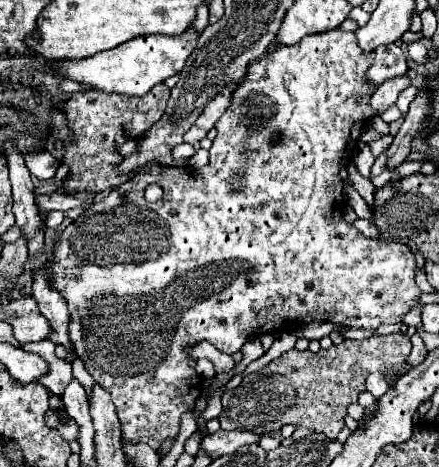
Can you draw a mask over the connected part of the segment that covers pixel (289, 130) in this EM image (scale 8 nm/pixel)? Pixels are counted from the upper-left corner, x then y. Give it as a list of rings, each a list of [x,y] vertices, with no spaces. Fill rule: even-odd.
[[[340,28],[328,30],[326,34],[312,34],[312,36],[306,36],[306,38],[302,38],[302,42],[296,44],[296,46],[280,46],[280,48],[274,50],[272,54],[268,54],[268,56],[264,56],[264,58],[258,58],[258,60],[252,60],[250,66],[248,66],[248,76],[246,76],[246,80],[244,80],[242,84],[238,84],[238,88],[236,88],[234,94],[232,94],[230,106],[226,108],[226,112],[224,112],[224,114],[220,116],[220,120],[216,122],[218,134],[216,134],[216,138],[212,140],[210,162],[208,162],[204,168],[193,170],[189,167],[148,166],[146,170],[140,170],[140,172],[134,176],[134,182],[126,182],[126,186],[120,186],[118,190],[114,190],[114,194],[108,194],[106,198],[100,198],[100,200],[96,200],[92,206],[88,206],[88,208],[86,208],[70,226],[66,226],[66,230],[62,232],[60,244],[56,244],[54,254],[48,258],[48,262],[50,262],[50,266],[48,266],[48,270],[50,270],[50,282],[52,282],[52,286],[56,286],[56,288],[60,290],[60,294],[62,294],[62,296],[66,298],[66,302],[68,302],[68,310],[70,310],[70,330],[68,330],[68,332],[70,332],[72,344],[76,346],[76,356],[80,356],[80,358],[84,360],[84,366],[86,366],[86,370],[88,370],[90,374],[102,374],[102,388],[104,388],[106,392],[110,392],[110,396],[112,396],[112,402],[114,402],[114,406],[116,406],[116,414],[118,414],[120,424],[122,424],[122,440],[124,440],[124,442],[128,442],[128,444],[140,444],[140,442],[144,442],[144,444],[148,444],[150,448],[160,450],[160,444],[162,444],[166,438],[176,438],[176,436],[178,436],[178,430],[180,430],[180,416],[182,416],[186,410],[190,410],[190,408],[194,406],[194,402],[196,402],[196,398],[200,396],[200,390],[202,390],[200,376],[198,376],[196,370],[194,370],[196,360],[190,358],[188,354],[184,354],[184,350],[182,350],[182,346],[186,346],[186,344],[190,344],[190,342],[208,340],[208,342],[214,344],[220,352],[224,352],[224,354],[234,354],[234,352],[238,352],[238,350],[242,348],[242,344],[244,344],[246,340],[250,340],[252,336],[260,336],[260,334],[266,334],[266,332],[272,332],[272,330],[274,330],[274,332],[278,332],[278,330],[290,330],[290,328],[292,328],[292,330],[300,330],[300,328],[304,328],[306,324],[310,324],[310,322],[314,322],[314,320],[318,320],[318,322],[326,320],[326,322],[344,324],[344,326],[350,326],[350,328],[376,330],[380,324],[396,324],[396,322],[402,322],[404,316],[408,314],[408,310],[410,310],[412,306],[418,304],[418,298],[420,298],[422,292],[420,292],[420,288],[416,286],[416,260],[414,260],[414,254],[408,250],[408,246],[404,246],[404,244],[388,244],[388,242],[380,242],[380,240],[374,240],[374,238],[366,238],[362,232],[358,232],[352,224],[344,222],[344,218],[342,218],[342,210],[344,210],[344,206],[346,206],[346,196],[344,196],[344,192],[342,192],[342,180],[338,178],[338,172],[340,172],[342,166],[346,166],[346,164],[350,162],[352,152],[354,152],[354,148],[356,148],[356,142],[360,140],[362,128],[364,128],[364,126],[368,124],[368,120],[370,120],[370,94],[376,90],[376,86],[366,84],[364,74],[366,74],[366,70],[368,70],[368,66],[370,66],[372,62],[374,62],[374,52],[362,54],[362,52],[358,50],[354,32],[342,32]],[[148,184],[160,184],[160,186],[164,188],[162,200],[158,200],[158,202],[154,202],[154,204],[150,204],[150,202],[144,200],[144,188],[146,188]],[[86,286],[94,286],[94,290],[98,290],[98,294],[86,294]]]

